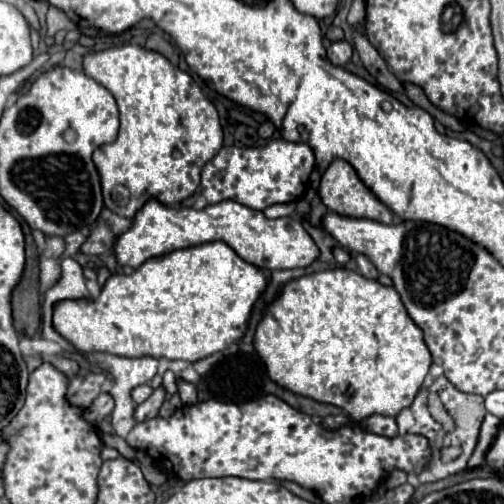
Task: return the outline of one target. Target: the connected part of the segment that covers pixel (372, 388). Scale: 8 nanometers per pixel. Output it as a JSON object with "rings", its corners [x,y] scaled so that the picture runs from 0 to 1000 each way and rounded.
{"rings":[[[669,530],[669,534],[649,534],[649,538],[625,538],[625,542],[613,542],[613,546],[601,546],[593,554],[581,554],[581,558],[569,558],[554,585],[546,589],[546,597],[538,605],[530,605],[518,637],[510,641],[510,653],[506,653],[506,673],[502,673],[502,685],[506,685],[506,696],[514,700],[518,716],[526,720],[526,732],[530,732],[530,744],[558,768],[589,780],[589,784],[601,784],[601,788],[617,788],[625,796],[641,796],[641,800],[657,800],[657,804],[669,804],[677,812],[685,812],[704,835],[716,835],[740,819],[752,819],[752,823],[772,823],[772,827],[788,827],[792,815],[800,808],[812,808],[819,788],[827,784],[827,772],[835,772],[839,764],[839,752],[843,744],[851,740],[851,728],[855,728],[855,700],[839,677],[839,661],[835,653],[815,637],[815,629],[808,625],[800,601],[796,601],[796,589],[792,581],[784,577],[784,569],[764,569],[756,565],[752,558],[736,558],[736,554],[724,554],[716,542],[708,538],[696,538],[696,534],[685,534],[685,530]]]}

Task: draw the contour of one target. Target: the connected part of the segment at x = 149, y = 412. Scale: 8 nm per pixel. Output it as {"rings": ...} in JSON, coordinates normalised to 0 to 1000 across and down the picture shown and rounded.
{"rings":[[[319,764],[319,768],[312,768],[308,776],[304,776],[304,784],[288,796],[288,800],[280,800],[280,804],[272,804],[272,812],[268,812],[268,835],[288,835],[288,831],[304,831],[304,827],[312,827],[312,815],[315,815],[315,808],[323,804],[323,796],[327,796],[327,768]]]}

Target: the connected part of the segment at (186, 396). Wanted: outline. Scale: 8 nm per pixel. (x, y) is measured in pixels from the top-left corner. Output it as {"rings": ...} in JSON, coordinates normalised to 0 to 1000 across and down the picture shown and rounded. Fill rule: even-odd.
{"rings":[[[351,752],[351,772],[355,772],[355,788],[367,804],[387,804],[391,800],[391,772],[383,760],[367,756],[367,752]]]}

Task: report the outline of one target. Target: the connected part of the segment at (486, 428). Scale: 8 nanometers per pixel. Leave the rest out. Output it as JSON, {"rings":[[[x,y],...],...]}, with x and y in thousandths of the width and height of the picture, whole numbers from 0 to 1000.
{"rings":[[[966,819],[966,823],[962,823],[958,843],[954,843],[954,855],[950,855],[946,887],[942,887],[942,895],[938,895],[938,903],[935,903],[931,919],[927,919],[927,927],[931,927],[931,931],[950,927],[950,923],[958,919],[958,911],[962,911],[962,903],[966,903],[970,887],[974,887],[974,883],[978,883],[978,875],[982,875],[982,863],[986,863],[986,847],[990,847],[990,839],[994,839],[994,831],[990,831],[990,827],[974,823],[974,819]]]}

